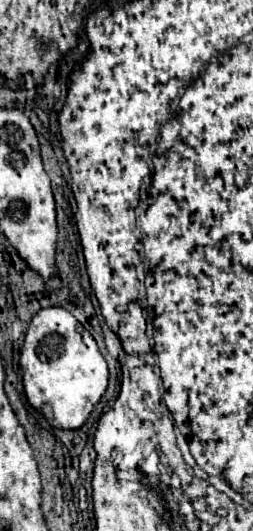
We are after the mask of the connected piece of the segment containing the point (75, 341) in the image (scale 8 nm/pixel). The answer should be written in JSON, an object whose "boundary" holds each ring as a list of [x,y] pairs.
{"boundary":[[[64,307],[40,309],[32,317],[24,337],[20,367],[28,403],[38,411],[50,409],[50,425],[58,429],[80,429],[108,385],[106,359],[94,337]]]}

